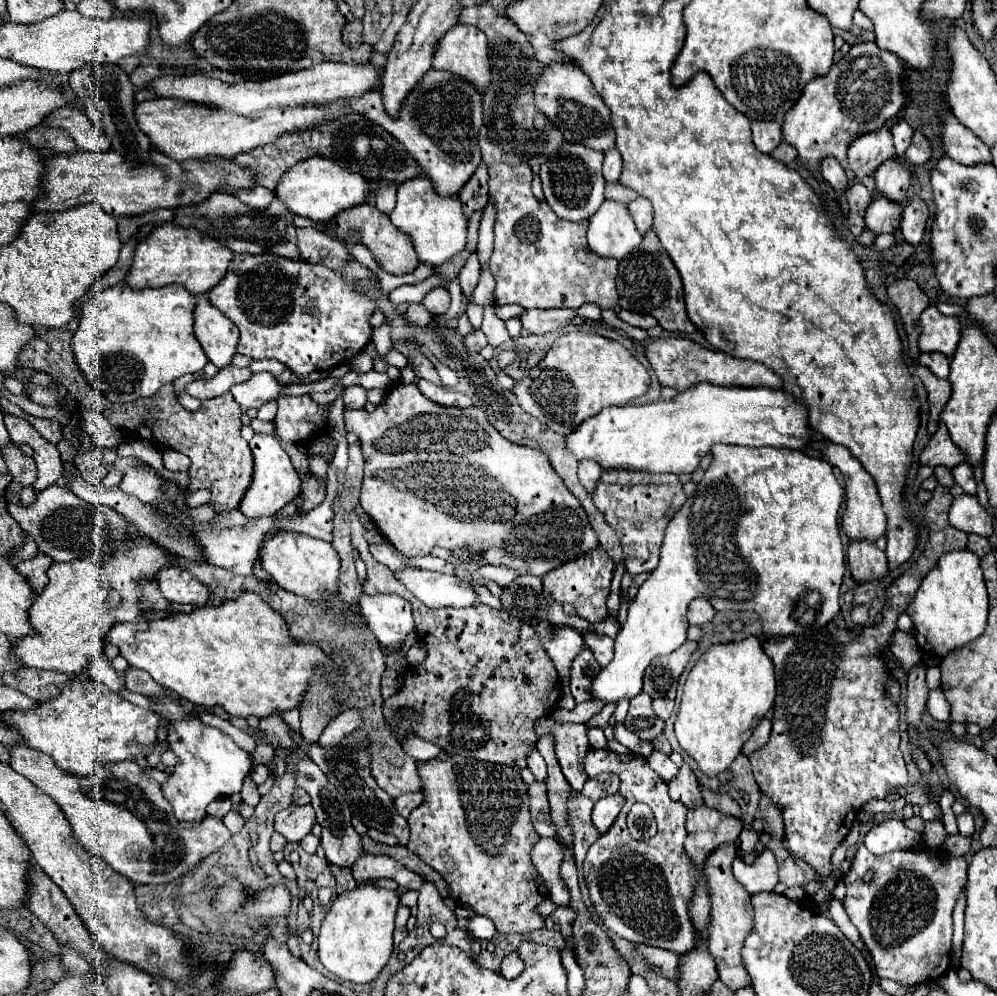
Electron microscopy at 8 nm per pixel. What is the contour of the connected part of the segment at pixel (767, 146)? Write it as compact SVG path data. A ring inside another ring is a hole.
M753 121L753 143L761 153L771 153L781 143L781 125L775 121Z

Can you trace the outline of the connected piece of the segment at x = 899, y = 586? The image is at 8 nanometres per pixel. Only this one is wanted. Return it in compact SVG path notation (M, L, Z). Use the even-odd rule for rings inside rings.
M937 485L921 519L925 521L925 529L929 533L927 545L919 559L889 587L885 587L881 623L861 631L847 631L839 629L835 623L829 623L821 631L809 631L803 637L779 637L763 643L765 653L775 663L777 697L773 705L771 737L765 747L749 755L749 761L759 789L767 793L783 813L787 825L787 847L797 859L811 865L819 877L829 877L833 849L847 837L859 807L869 799L893 797L897 795L897 789L907 783L905 759L899 751L899 683L885 669L881 655L887 651L891 633L897 629L899 613L909 607L927 571L943 553L965 549L967 533L951 527L947 521L947 509L951 507L951 501L953 495L949 489Z

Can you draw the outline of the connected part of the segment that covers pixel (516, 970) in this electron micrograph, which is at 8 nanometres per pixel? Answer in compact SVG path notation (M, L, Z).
M509 953L509 955L503 957L503 961L501 961L501 975L505 979L515 979L515 977L521 975L521 971L523 971L523 961L519 959L517 953Z

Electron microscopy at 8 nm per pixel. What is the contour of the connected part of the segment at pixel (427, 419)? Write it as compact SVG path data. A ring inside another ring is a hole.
M395 383L389 393L385 395L385 399L375 405L373 411L365 411L365 409L343 409L343 419L345 419L345 431L347 433L355 433L357 439L361 441L361 451L365 457L365 475L363 475L363 487L361 487L361 497L359 503L363 507L363 511L371 517L371 521L377 525L377 529L381 531L381 535L385 535L389 539L389 543L395 545L397 551L405 553L407 557L417 557L417 555L429 555L433 551L433 547L445 547L445 549L469 549L473 553L473 557L469 557L467 563L487 563L487 565L495 565L495 567L507 567L517 571L519 575L535 575L535 577L543 577L545 573L557 569L557 565L563 565L567 561L573 561L577 557L581 557L583 553L589 553L593 549L599 547L597 535L589 525L587 513L583 511L581 503L575 499L575 495L565 487L563 479L553 471L549 459L531 447L521 447L515 445L511 441L507 441L505 437L501 437L493 425L487 421L483 409L479 407L469 407L469 409L459 409L459 407L443 407L437 405L429 399L425 399L425 395L417 389L415 383ZM511 497L515 497L515 515L511 519Z

